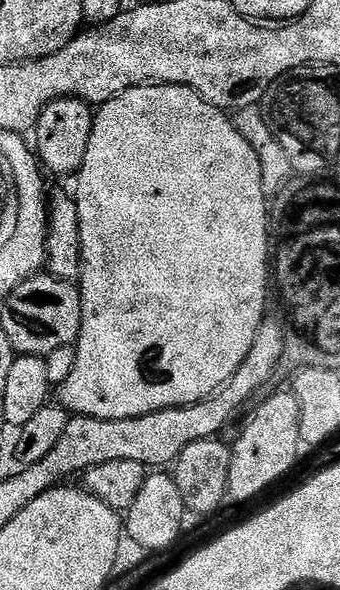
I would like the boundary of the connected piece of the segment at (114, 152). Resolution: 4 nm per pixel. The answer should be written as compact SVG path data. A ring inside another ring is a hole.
M132 87L96 108L91 141L87 141L87 157L83 157L75 182L81 242L81 328L75 344L75 367L59 388L60 406L73 415L86 415L92 419L134 419L168 407L198 403L224 387L239 365L243 365L243 357L247 357L255 341L255 333L266 318L265 294L269 287L271 291L271 207L263 189L259 157L255 149L247 145L243 133L239 133L236 122L190 87Z

